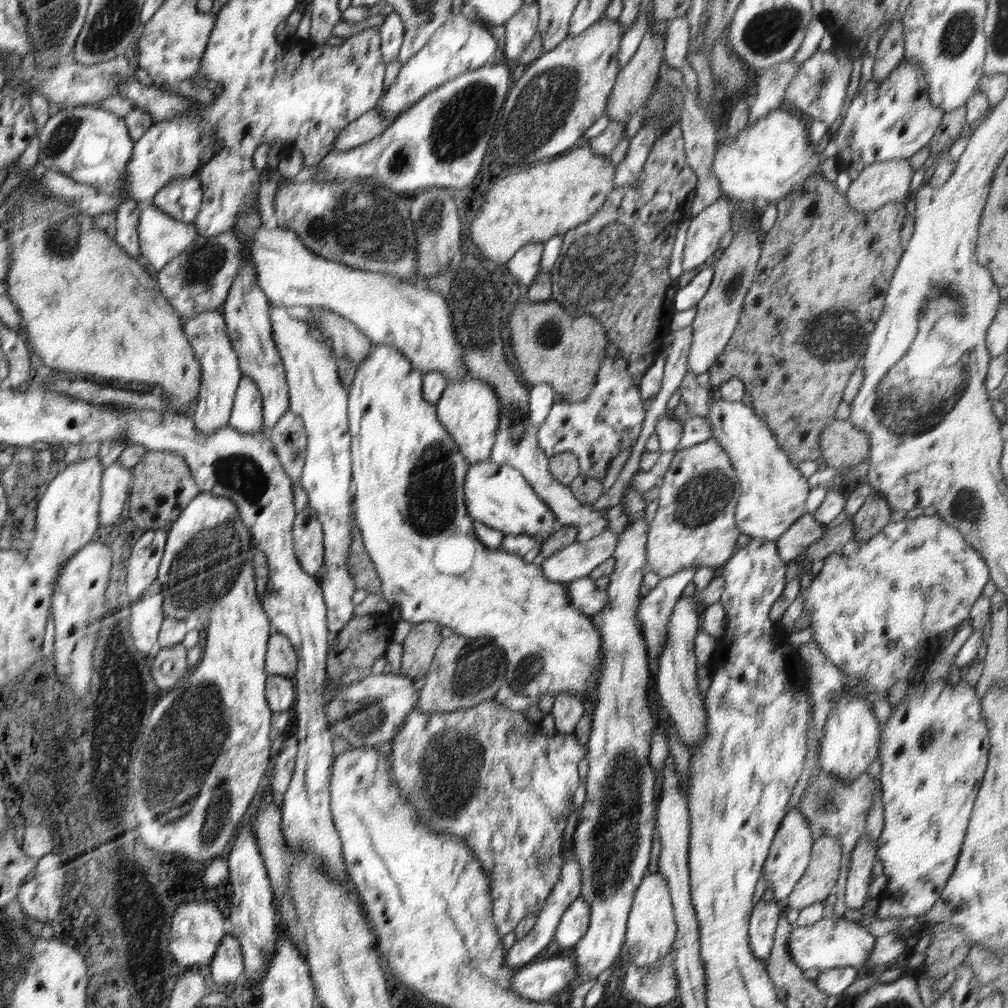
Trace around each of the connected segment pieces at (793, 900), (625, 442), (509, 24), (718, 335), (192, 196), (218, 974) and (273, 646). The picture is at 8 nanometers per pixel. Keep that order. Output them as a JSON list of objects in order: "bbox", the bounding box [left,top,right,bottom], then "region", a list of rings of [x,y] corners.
[{"bbox":[785,833,842,910],"region":[[[816,833],[810,864],[785,899],[792,910],[802,910],[815,902],[823,903],[835,890],[842,866],[842,849],[837,836]]]},{"bbox":[537,354,645,481],"region":[[[622,354],[618,358],[604,357],[593,390],[584,400],[569,402],[563,397],[554,396],[554,404],[537,432],[538,446],[549,457],[561,452],[575,454],[579,474],[602,481],[613,458],[634,446],[645,421],[642,394],[629,374],[627,360]]]},{"bbox":[504,1,539,64],"region":[[[537,1],[522,5],[514,16],[505,20],[505,48],[504,56],[508,63],[516,64],[527,49],[530,41],[537,33],[539,8]]]},{"bbox":[688,222,761,375],"region":[[[748,222],[740,227],[740,232],[734,235],[730,246],[723,252],[714,267],[711,285],[702,300],[696,304],[697,313],[691,324],[692,344],[688,355],[688,373],[700,375],[708,372],[716,362],[720,353],[726,348],[739,323],[743,311],[743,302],[750,290],[753,278],[757,272],[757,262],[761,257],[761,242],[758,240],[757,222]]]},{"bbox":[152,175,203,223],"region":[[[200,175],[178,177],[159,190],[152,200],[162,212],[180,222],[192,223],[202,206],[203,188]]]},{"bbox":[211,931,243,988],"region":[[[229,931],[221,938],[211,962],[211,974],[217,988],[234,984],[243,971],[243,952],[238,940]]]},{"bbox":[265,633,297,678],"region":[[[271,633],[265,655],[267,675],[282,675],[290,678],[297,671],[297,654],[291,641],[283,634]]]}]

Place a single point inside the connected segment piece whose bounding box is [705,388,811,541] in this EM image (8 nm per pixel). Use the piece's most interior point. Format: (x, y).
(773, 495)

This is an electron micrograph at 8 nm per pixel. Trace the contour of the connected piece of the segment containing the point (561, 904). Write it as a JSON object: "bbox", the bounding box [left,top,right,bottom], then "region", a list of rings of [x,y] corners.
{"bbox":[504,855,580,970],"region":[[[572,855],[570,858],[565,860],[565,863],[561,866],[559,881],[552,887],[549,897],[545,900],[544,906],[535,920],[534,926],[529,930],[529,934],[526,934],[526,936],[520,940],[516,940],[514,945],[506,950],[504,957],[505,965],[517,970],[528,965],[528,962],[530,962],[532,958],[536,958],[536,954],[542,952],[542,950],[552,942],[556,932],[556,927],[558,926],[562,915],[567,911],[567,908],[572,904],[572,901],[580,897],[580,893],[580,867],[576,858]]]}

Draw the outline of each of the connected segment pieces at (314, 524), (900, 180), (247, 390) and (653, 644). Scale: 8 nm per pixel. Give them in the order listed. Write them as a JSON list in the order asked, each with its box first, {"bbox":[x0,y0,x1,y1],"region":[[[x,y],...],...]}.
[{"bbox":[292,505,324,577],"region":[[[307,505],[296,513],[292,527],[293,547],[302,570],[315,577],[324,561],[323,528],[317,512]]]},{"bbox":[845,159,914,212],"region":[[[906,159],[870,164],[845,192],[848,206],[858,212],[872,212],[889,202],[906,201],[914,173]]]},{"bbox":[229,375,263,432],"region":[[[242,375],[239,380],[229,424],[239,432],[263,432],[262,395],[252,376]]]},{"bbox":[638,566,697,660],"region":[[[697,566],[683,568],[678,573],[663,578],[640,600],[638,604],[638,621],[640,632],[646,641],[648,658],[659,660],[666,643],[666,632],[670,615],[678,598],[693,580]]]}]

